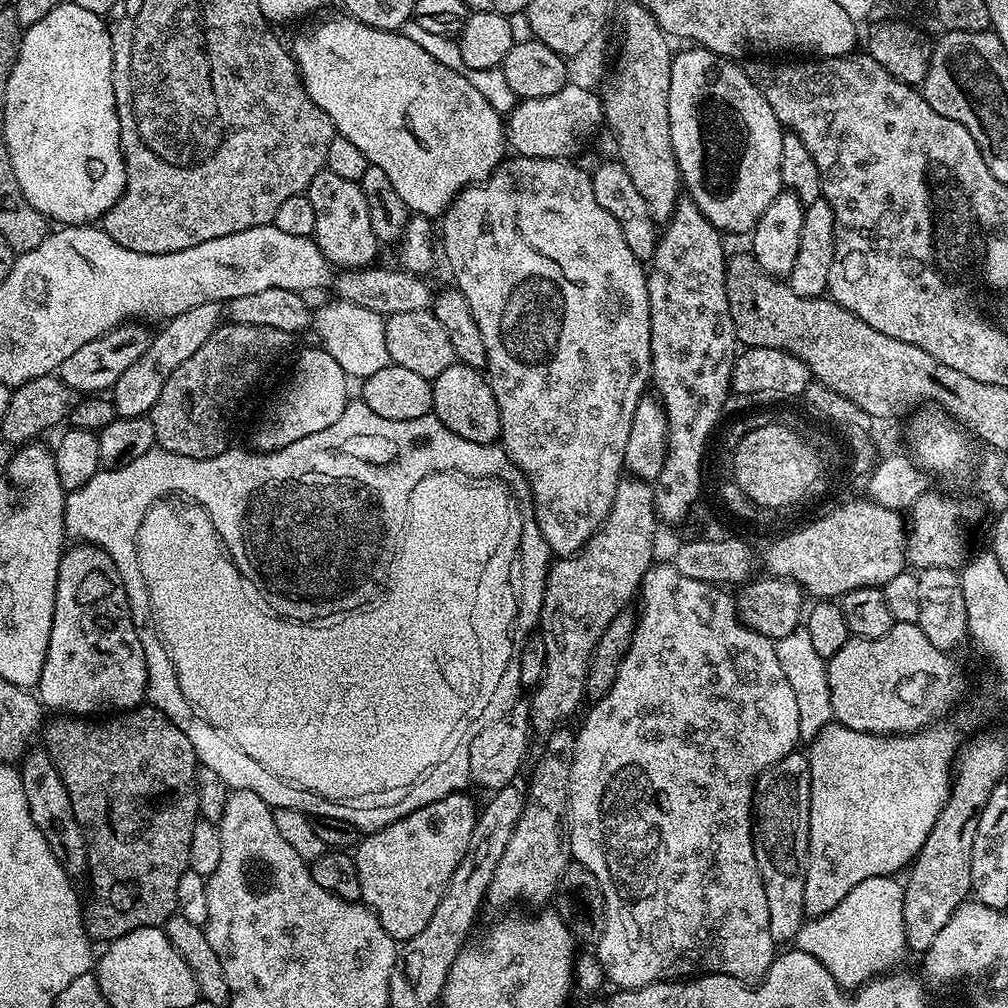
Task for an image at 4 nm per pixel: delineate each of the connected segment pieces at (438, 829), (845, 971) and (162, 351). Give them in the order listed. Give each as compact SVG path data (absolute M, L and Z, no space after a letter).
M463 791L438 798L438 802L414 810L382 830L367 833L355 845L360 900L382 922L382 930L392 940L414 938L430 922L430 914L438 910L438 902L442 902L442 894L446 894L446 886L474 834L478 804L468 795Z
M895 875L875 876L858 882L838 906L820 916L805 919L795 938L795 947L818 958L842 986L859 986L877 974L895 969L900 955L908 948L902 922L905 885L896 879Z
M206 302L206 306L194 306L194 310L186 310L186 314L171 316L169 320L163 321L159 325L160 333L151 337L148 349L114 382L110 389L110 399L112 405L116 407L117 416L134 418L135 416L148 416L152 411L154 402L158 402L158 394L162 394L162 386L166 386L166 378L190 358L190 354L195 354L198 346L210 338L222 323L221 305L214 302Z

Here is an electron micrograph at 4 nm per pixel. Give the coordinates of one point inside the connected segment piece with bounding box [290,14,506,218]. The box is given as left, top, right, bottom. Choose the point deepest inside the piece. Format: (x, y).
(433, 134)

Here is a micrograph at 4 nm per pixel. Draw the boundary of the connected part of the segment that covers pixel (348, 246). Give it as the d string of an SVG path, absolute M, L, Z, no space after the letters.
M325 170L314 174L314 182L310 182L306 194L310 198L310 206L314 206L314 239L328 263L342 270L369 267L375 261L372 259L376 256L378 241L374 229L370 227L370 210L366 207L366 194L362 194L359 183Z

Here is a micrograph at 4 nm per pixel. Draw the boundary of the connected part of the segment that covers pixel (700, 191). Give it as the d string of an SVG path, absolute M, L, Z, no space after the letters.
M699 46L685 48L688 48L685 52L677 51L673 55L672 65L670 66L670 142L674 146L674 154L680 167L680 178L683 187L686 189L687 195L692 197L701 214L713 226L720 229L721 233L751 233L752 229L756 227L758 218L762 218L762 214L766 214L766 210L772 205L774 198L778 198L778 194L782 190L780 167L782 166L782 138L784 137L785 129L780 127L774 110L770 110L770 102L766 102L766 98L758 90L758 86L754 86L754 82L748 77L747 71L741 65L740 68L736 65L739 63L735 59L714 54L709 48Z

